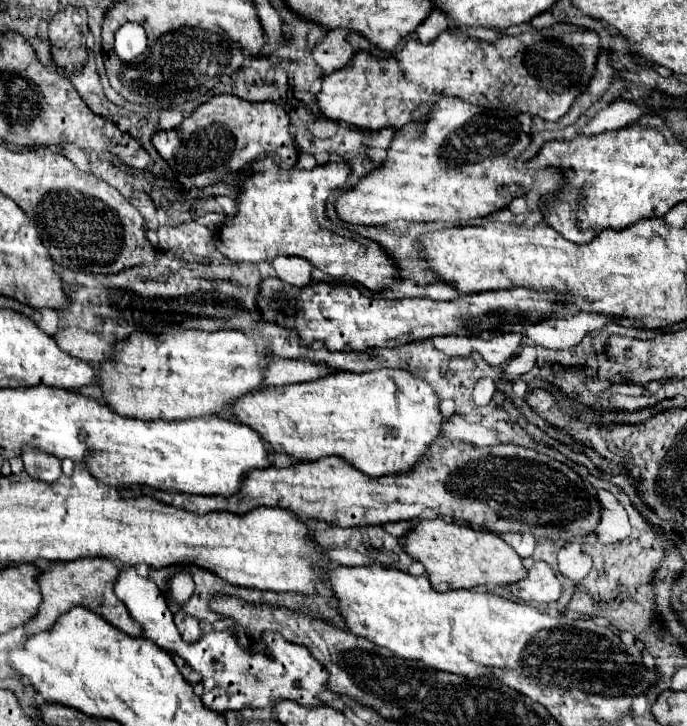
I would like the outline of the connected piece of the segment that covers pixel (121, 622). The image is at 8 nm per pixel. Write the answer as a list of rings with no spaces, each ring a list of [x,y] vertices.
[[[85,558],[85,560],[73,560],[69,564],[51,564],[49,568],[45,568],[39,576],[37,576],[37,584],[41,588],[41,612],[37,612],[37,616],[33,616],[33,620],[29,620],[29,624],[25,624],[25,636],[37,634],[45,628],[49,628],[59,614],[75,608],[75,606],[83,606],[95,614],[99,614],[101,618],[105,618],[113,628],[129,634],[129,636],[143,636],[143,630],[137,622],[131,620],[125,604],[113,594],[113,580],[119,574],[119,566],[115,566],[111,560],[101,560],[101,558]]]

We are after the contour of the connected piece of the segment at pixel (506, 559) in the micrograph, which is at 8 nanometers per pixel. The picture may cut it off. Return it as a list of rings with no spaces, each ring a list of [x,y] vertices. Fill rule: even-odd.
[[[441,518],[421,520],[411,526],[411,530],[399,538],[401,548],[409,552],[417,562],[425,566],[429,582],[439,592],[475,588],[477,584],[513,584],[521,580],[527,570],[521,564],[519,554],[501,538],[489,532],[477,532],[469,526],[447,524]]]

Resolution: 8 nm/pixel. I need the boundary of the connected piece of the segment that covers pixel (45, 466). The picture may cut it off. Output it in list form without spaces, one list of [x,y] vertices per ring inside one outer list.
[[[25,448],[23,452],[23,464],[25,472],[35,480],[45,482],[57,482],[61,476],[61,462],[55,456],[49,456],[45,452],[37,452],[33,448]]]

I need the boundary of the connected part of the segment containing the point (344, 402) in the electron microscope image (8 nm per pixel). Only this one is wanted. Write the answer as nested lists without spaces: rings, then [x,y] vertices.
[[[389,368],[369,372],[333,372],[309,382],[269,386],[265,392],[243,396],[229,410],[241,424],[253,428],[275,452],[283,452],[293,460],[339,456],[373,478],[409,472],[413,464],[429,450],[433,440],[437,440],[441,422],[447,420],[439,410],[439,400],[433,388],[425,380],[413,376],[411,372]]]

